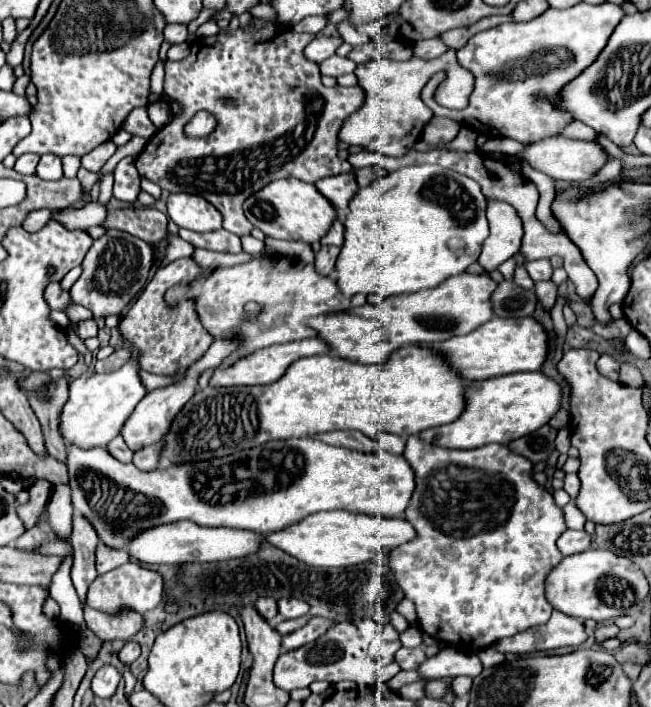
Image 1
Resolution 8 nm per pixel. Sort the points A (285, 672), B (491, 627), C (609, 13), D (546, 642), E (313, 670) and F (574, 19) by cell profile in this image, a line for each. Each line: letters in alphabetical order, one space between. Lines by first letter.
A E
B
C F
D

